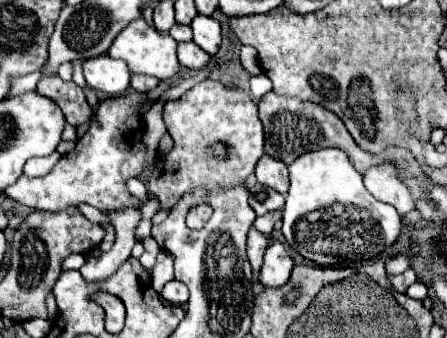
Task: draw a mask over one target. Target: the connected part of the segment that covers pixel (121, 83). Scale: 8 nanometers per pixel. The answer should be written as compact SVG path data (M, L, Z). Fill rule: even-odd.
M108 54L86 60L82 64L86 82L92 90L108 96L120 96L130 88L130 70L122 60L114 60Z

